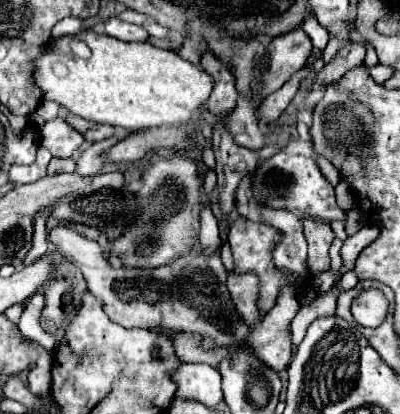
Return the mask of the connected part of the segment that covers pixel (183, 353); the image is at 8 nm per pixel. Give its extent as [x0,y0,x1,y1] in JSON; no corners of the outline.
[160,329,226,367]

